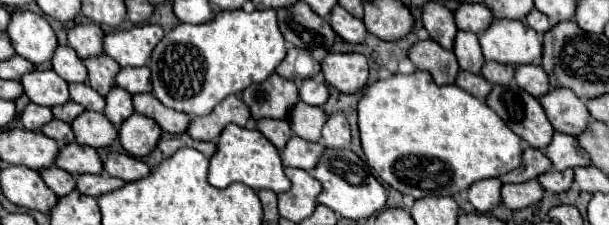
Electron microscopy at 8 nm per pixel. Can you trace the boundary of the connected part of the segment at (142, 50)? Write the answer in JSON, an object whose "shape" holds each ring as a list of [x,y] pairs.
{"shape":[[[144,24],[130,30],[116,28],[104,36],[104,52],[120,66],[144,66],[164,30],[158,24]]]}

